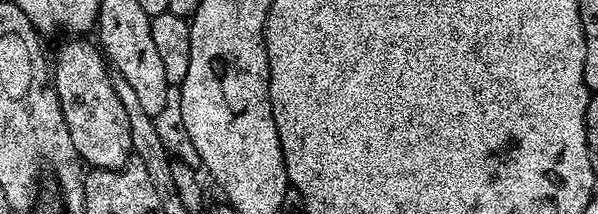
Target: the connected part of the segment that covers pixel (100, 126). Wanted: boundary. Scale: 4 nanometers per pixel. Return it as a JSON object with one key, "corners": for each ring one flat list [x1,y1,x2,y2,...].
{"corners":[[68,38,56,52,54,60,54,87,66,126,70,130,70,142,78,150,81,161,89,169,114,170,133,159,130,138,130,118,126,106,112,85,113,73,101,49,95,43,87,44,84,38]]}

